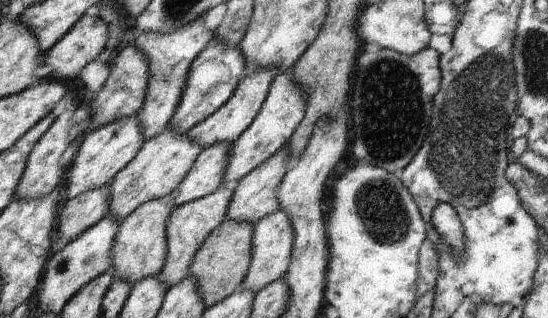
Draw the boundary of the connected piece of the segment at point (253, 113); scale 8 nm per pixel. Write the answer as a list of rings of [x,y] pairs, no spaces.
[[[256,69],[253,73],[247,73],[223,107],[188,131],[187,134],[191,141],[195,141],[201,149],[217,145],[217,143],[233,144],[240,135],[249,129],[249,125],[257,117],[263,102],[267,99],[269,88],[276,74],[275,69]]]

